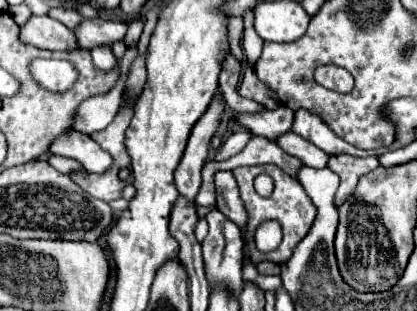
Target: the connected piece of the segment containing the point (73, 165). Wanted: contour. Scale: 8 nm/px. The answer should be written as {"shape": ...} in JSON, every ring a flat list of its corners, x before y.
{"shape":[[52,155,52,157,48,157,48,163,54,165,54,169,58,169,60,173,66,173,66,175,70,173,70,169,72,169,72,173,82,173,82,165,76,159]]}

